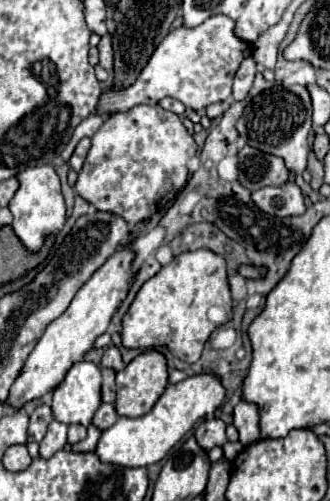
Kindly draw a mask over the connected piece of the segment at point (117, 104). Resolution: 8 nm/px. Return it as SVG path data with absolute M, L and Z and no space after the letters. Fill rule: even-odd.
M213 16L197 28L171 30L153 52L133 86L121 92L107 90L101 100L109 112L123 112L137 104L157 104L161 98L171 96L195 112L203 112L209 104L231 100L233 78L239 64L251 54L247 42L233 34L233 20L227 16Z

